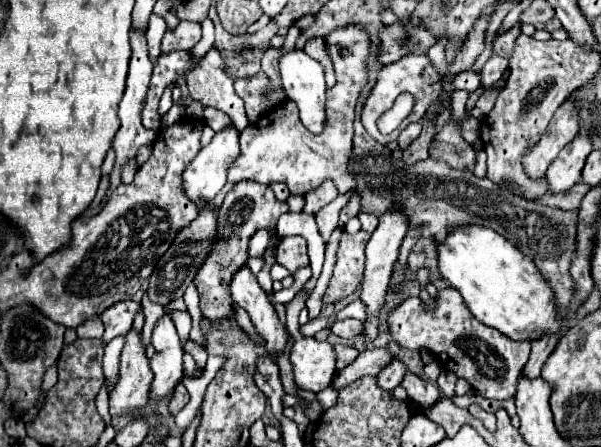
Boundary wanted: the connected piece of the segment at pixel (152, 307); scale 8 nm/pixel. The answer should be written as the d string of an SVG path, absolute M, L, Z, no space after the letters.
M147 292L143 294L143 300L141 300L141 302L147 302L147 318L145 318L145 326L143 326L141 336L143 336L143 344L149 344L149 340L151 340L151 330L153 330L153 326L155 326L155 322L165 314L165 308L163 308L161 304L151 302L149 296L147 296Z

